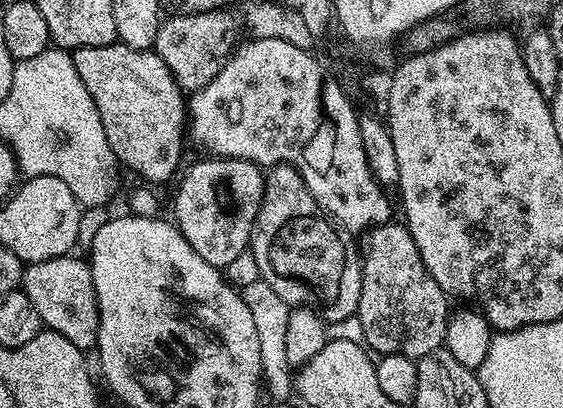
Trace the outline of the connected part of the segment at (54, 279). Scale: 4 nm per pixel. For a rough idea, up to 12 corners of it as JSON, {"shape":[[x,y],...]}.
{"shape":[[40,260],[22,272],[43,327],[77,350],[98,340],[89,261]]}

